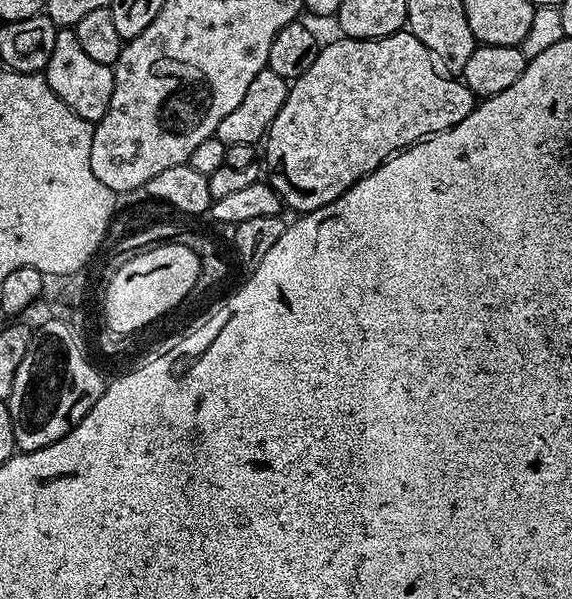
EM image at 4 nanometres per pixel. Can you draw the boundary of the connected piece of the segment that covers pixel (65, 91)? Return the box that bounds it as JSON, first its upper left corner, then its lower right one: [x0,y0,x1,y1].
[43,29,113,124]

